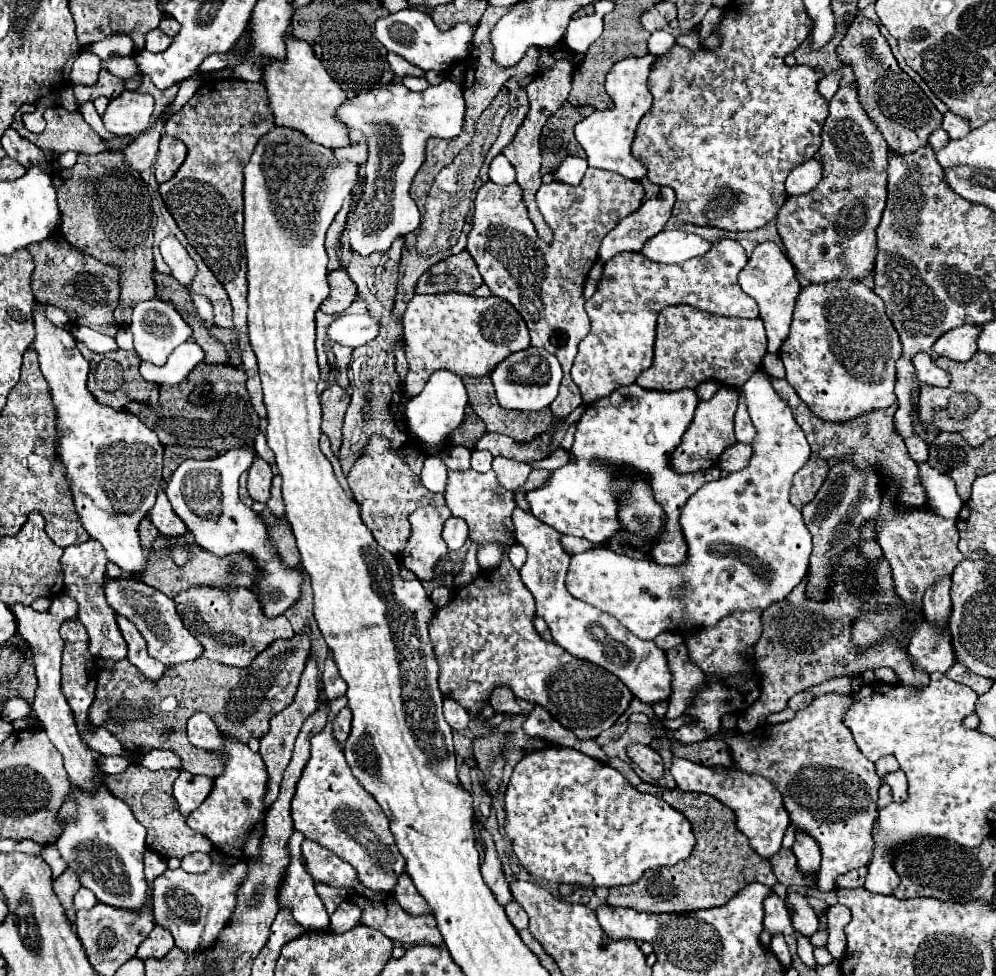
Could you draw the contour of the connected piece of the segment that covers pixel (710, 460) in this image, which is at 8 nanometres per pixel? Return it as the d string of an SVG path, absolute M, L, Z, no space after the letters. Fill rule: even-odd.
M722 385L710 401L698 403L694 421L686 429L682 443L676 447L676 451L672 453L672 459L670 459L670 463L676 471L694 473L694 471L718 465L718 457L722 455L722 451L736 443L736 437L732 431L736 405L738 405L738 393L734 387L726 387L726 385Z

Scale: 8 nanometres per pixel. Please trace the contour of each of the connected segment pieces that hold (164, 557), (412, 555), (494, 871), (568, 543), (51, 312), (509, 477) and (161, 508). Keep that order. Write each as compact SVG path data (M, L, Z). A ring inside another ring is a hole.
M188 545L188 553L190 553L190 561L184 567L178 567L172 559L170 559L170 551L152 551L152 555L148 557L148 565L146 571L142 573L142 581L158 591L162 591L168 597L176 597L180 591L190 589L194 585L210 585L210 587L246 587L250 589L252 577L254 577L254 563L248 555L238 553L238 555L228 555L228 557L214 557L212 553L196 547L196 545Z
M444 505L444 507L422 507L422 509L416 509L412 513L412 535L410 539L406 541L402 553L400 553L400 563L412 571L416 575L416 579L420 581L432 581L436 577L442 575L444 567L446 567L446 561L448 561L448 547L442 539L442 527L446 523L446 519L450 517L450 509Z
M481 830L481 837L486 847L484 855L484 863L482 863L482 879L484 883L490 887L490 891L494 893L496 901L506 907L510 901L512 901L512 893L508 889L508 881L504 879L504 871L502 871L502 863L498 859L498 853L494 849L494 843L492 843L492 836L488 831Z
M562 535L562 547L564 551L568 551L570 555L574 553L582 553L588 551L592 547L592 543L588 543L588 539L580 539L580 537L570 537L570 535Z
M48 305L48 307L46 307L46 317L48 317L56 327L62 327L62 329L64 329L66 323L68 323L68 329L70 329L70 319L68 319L68 315L64 315L64 311Z
M494 457L492 469L496 471L498 483L502 487L506 487L508 491L516 491L518 487L522 487L524 481L528 479L528 473L532 471L530 465L518 463L518 461L512 461L506 457Z
M160 487L158 495L156 495L156 503L154 503L154 507L148 511L148 515L150 515L152 523L154 523L154 527L156 527L162 535L184 539L186 527L184 527L184 523L180 521L180 517L172 511L172 505L168 503L168 497L166 497L166 493L164 493L162 487Z

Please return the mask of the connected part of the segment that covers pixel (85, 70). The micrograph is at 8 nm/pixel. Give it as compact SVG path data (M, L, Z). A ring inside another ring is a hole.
M80 53L72 65L70 81L72 85L94 85L100 73L100 59L94 59L92 53Z

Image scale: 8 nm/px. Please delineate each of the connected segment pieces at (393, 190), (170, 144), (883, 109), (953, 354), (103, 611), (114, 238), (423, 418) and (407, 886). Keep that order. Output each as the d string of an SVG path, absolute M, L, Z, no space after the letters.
M400 81L378 87L348 99L338 109L338 119L350 129L358 129L368 139L368 161L364 165L364 191L348 217L346 237L358 255L384 253L394 239L412 233L420 225L420 211L410 197L410 183L424 163L424 149L430 137L452 139L464 125L462 87L442 81L422 93L406 89Z
M162 135L160 139L160 149L158 149L158 159L154 163L154 175L158 183L164 183L172 179L172 175L180 169L180 163L186 159L186 147L180 139Z
M858 15L836 47L836 53L842 63L854 69L860 103L884 135L890 151L906 155L928 143L928 135L942 125L942 113L924 95L924 91L898 67L876 23Z
M968 323L964 327L944 333L934 343L932 349L936 351L936 355L944 355L954 361L968 361L978 351L978 347L976 347L978 335L980 335L980 327Z
M94 539L82 543L82 545L72 545L64 549L64 555L60 559L62 569L64 569L64 587L66 595L78 601L80 611L78 619L88 631L90 637L90 653L94 657L104 657L104 659L114 659L120 661L126 657L126 643L124 637L120 635L118 623L116 623L116 611L106 603L104 597L104 583L106 583L106 551L96 543Z
M108 151L98 153L98 155L80 155L80 157L78 157L78 163L76 163L72 169L62 169L60 173L56 173L56 177L54 177L54 187L56 187L56 191L58 191L58 203L60 203L60 211L62 211L62 225L60 225L60 231L62 231L64 239L66 239L68 243L72 243L72 247L76 247L76 249L80 249L80 251L88 251L88 255L92 255L92 257L96 257L96 259L100 259L100 261L104 261L104 263L108 263L108 265L120 267L120 271L122 271L122 273L120 273L120 287L122 287L122 291L120 291L120 305L118 305L116 311L114 311L114 319L116 319L118 325L130 325L130 315L132 315L132 309L136 307L136 303L148 301L148 299L154 299L154 297L156 297L156 283L154 283L154 279L152 279L152 275L154 275L152 235L154 235L154 227L156 227L156 215L154 215L154 211L152 211L152 205L150 205L148 187L144 185L142 177L140 177L138 173L130 171L130 169L126 167L126 163L122 163L122 153L108 153Z
M448 369L436 371L434 375L430 375L422 393L404 403L406 427L426 447L440 447L440 445L444 445L446 437L462 423L467 404L468 396L464 385L462 385L462 379Z
M402 873L398 877L398 885L392 895L398 901L398 905L404 907L404 911L408 911L414 917L422 915L422 913L432 913L432 909L428 907L428 903L424 903L424 897L416 891L412 879L408 879L406 873Z

